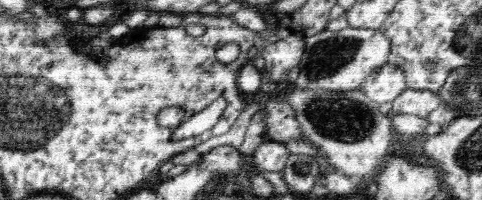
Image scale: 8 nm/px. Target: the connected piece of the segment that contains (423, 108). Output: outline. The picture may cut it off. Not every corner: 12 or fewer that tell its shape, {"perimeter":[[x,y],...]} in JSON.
{"perimeter":[[407,88],[391,114],[428,117],[440,103],[436,92]]}

